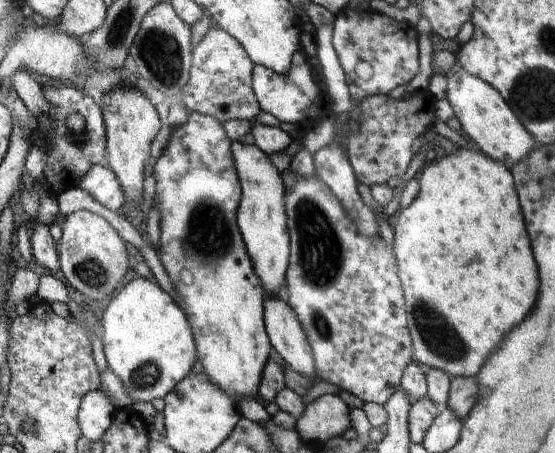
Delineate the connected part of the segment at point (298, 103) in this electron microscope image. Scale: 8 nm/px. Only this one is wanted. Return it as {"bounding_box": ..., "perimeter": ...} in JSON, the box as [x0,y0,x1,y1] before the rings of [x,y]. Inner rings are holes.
{"bounding_box":[252,49,333,130],"perimeter":[[[303,49],[294,52],[286,74],[278,74],[262,65],[253,65],[252,90],[261,110],[276,116],[280,123],[298,124],[299,128],[307,130],[329,116],[333,117],[330,92],[326,92],[313,77],[312,66]]]}

